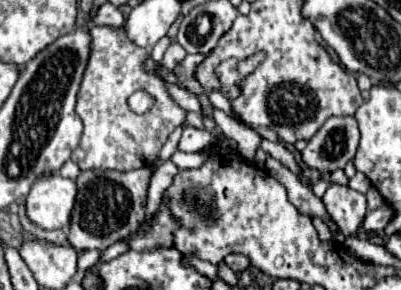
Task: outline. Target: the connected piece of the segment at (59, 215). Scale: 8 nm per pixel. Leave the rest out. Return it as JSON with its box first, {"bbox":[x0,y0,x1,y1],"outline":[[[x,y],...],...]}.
{"bbox":[26,176,76,228],"outline":[[[40,176],[26,196],[26,214],[40,228],[66,228],[74,208],[76,182],[60,176]]]}

